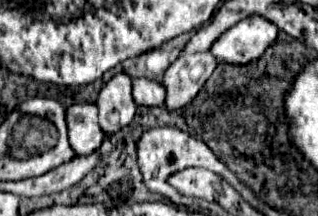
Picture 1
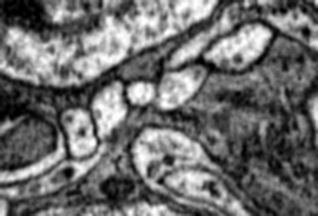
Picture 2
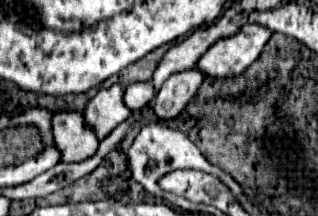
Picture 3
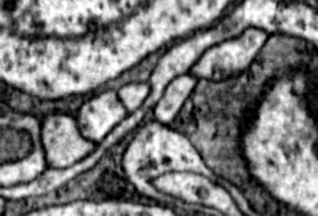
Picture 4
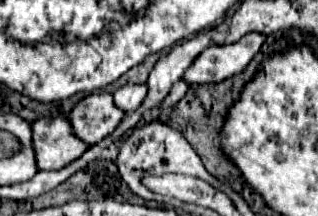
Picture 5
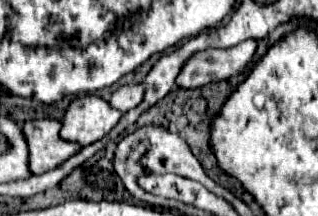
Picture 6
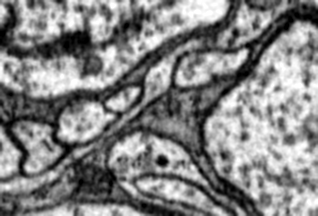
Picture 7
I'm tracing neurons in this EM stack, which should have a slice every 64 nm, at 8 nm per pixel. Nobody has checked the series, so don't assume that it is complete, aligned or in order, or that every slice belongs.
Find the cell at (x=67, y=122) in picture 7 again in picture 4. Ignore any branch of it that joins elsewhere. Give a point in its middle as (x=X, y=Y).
(x=98, y=117)

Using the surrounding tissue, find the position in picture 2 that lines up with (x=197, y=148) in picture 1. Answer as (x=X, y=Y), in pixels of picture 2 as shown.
(x=198, y=147)

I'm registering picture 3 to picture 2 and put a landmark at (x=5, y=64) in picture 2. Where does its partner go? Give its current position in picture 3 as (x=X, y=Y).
(x=8, y=63)

